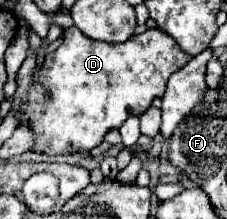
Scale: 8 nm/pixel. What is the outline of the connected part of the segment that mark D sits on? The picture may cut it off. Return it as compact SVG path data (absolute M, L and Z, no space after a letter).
M76 25L66 27L60 47L44 57L40 69L36 67L34 87L28 91L28 101L22 109L22 123L28 123L36 133L34 151L48 155L90 151L102 143L106 131L118 129L130 115L142 115L156 97L162 97L168 77L182 69L188 61L190 55L182 53L178 43L158 29L146 29L124 43L102 43L86 37Z

